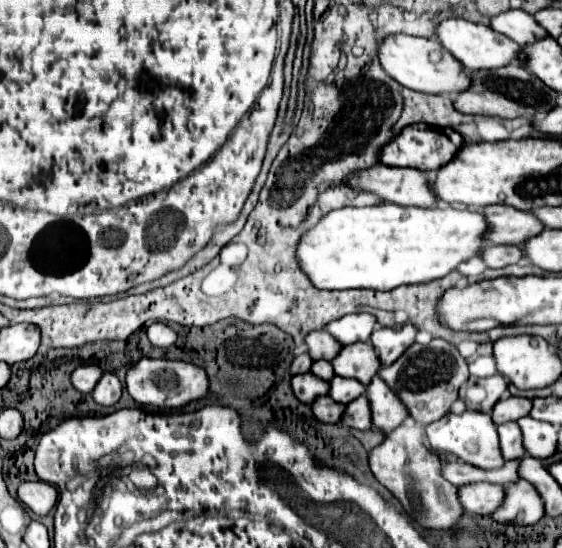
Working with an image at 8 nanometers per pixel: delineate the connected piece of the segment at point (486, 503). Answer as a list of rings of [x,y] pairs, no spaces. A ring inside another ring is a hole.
[[[468,484],[458,490],[460,502],[466,512],[470,514],[480,514],[480,516],[490,516],[496,512],[496,508],[502,504],[504,496],[504,486],[498,484]]]

